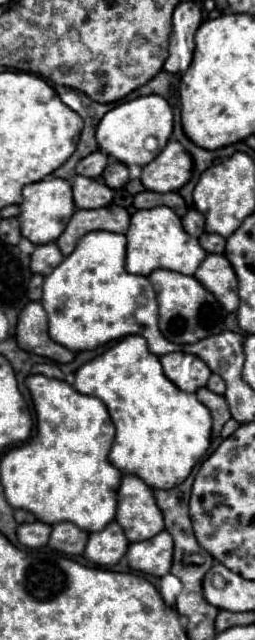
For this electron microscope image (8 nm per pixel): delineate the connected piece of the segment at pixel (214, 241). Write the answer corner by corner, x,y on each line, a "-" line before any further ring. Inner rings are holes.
203,234
199,238
199,244
203,246
205,252
213,252
213,254
223,254
225,250
225,238
219,234

